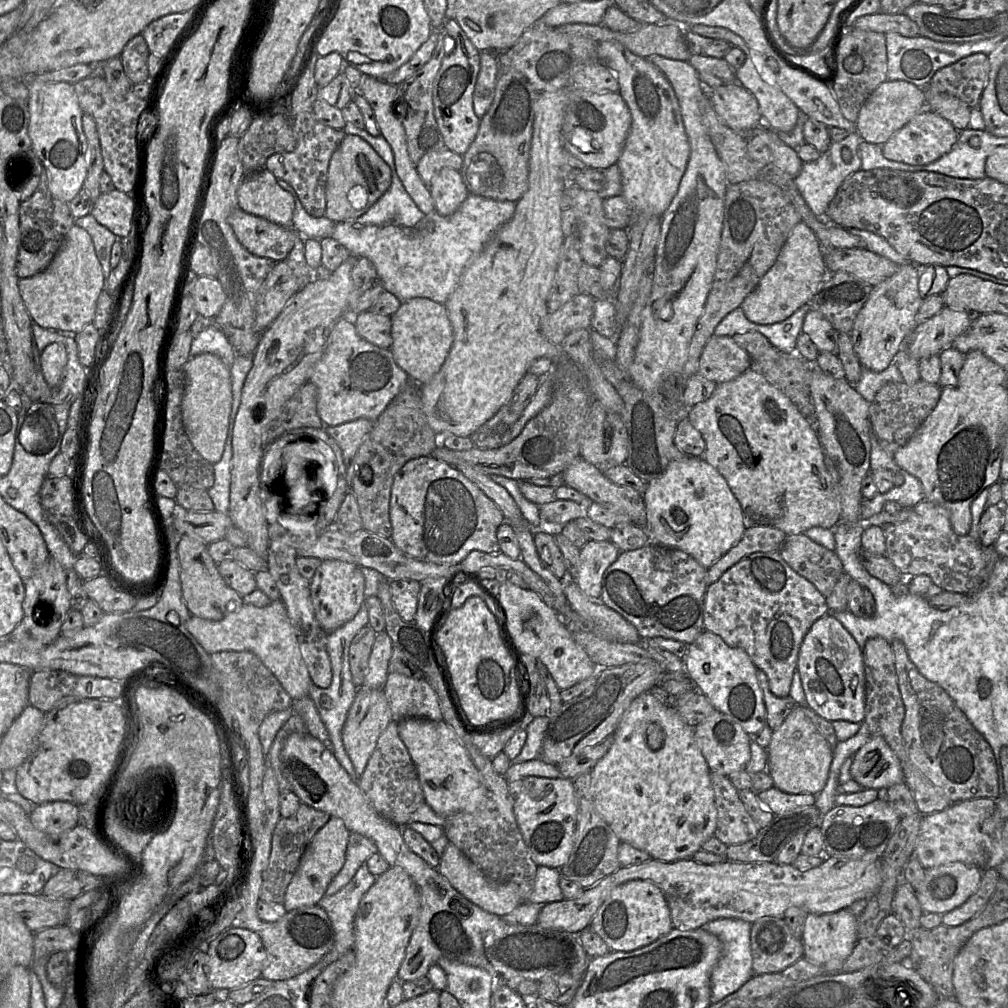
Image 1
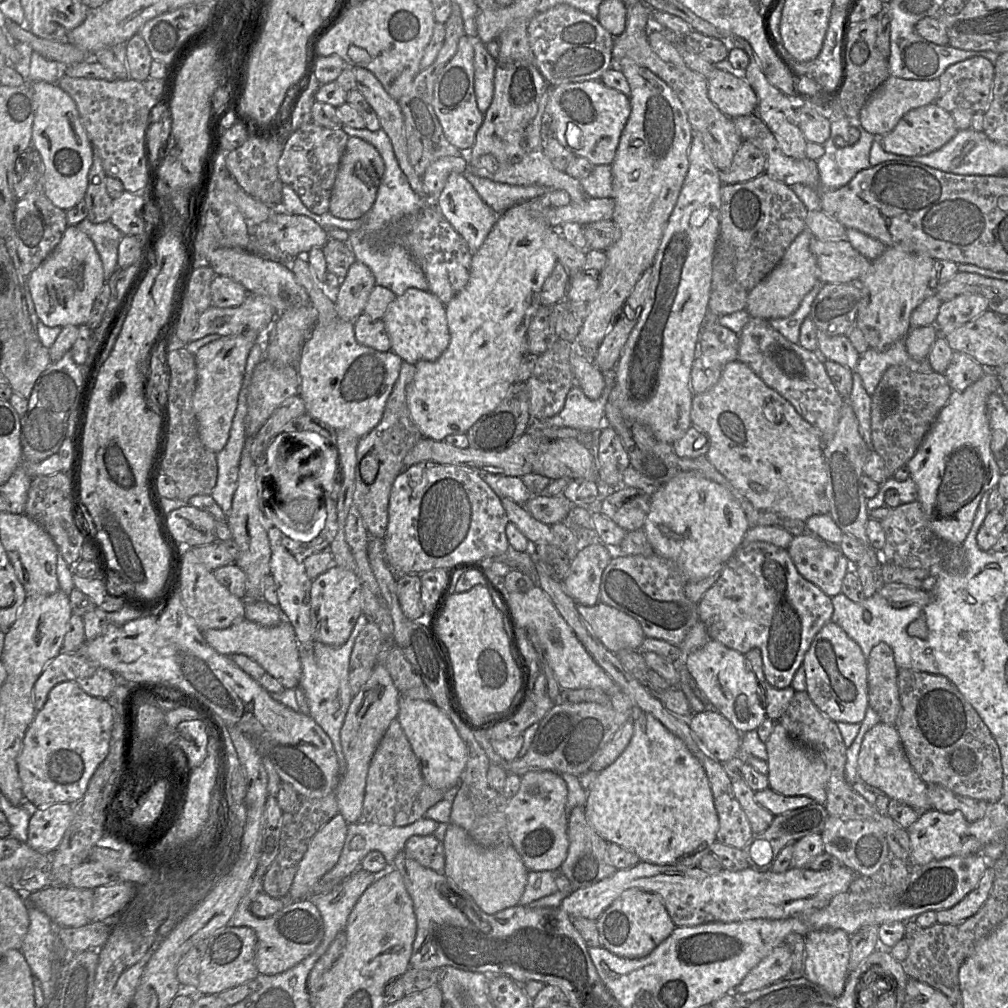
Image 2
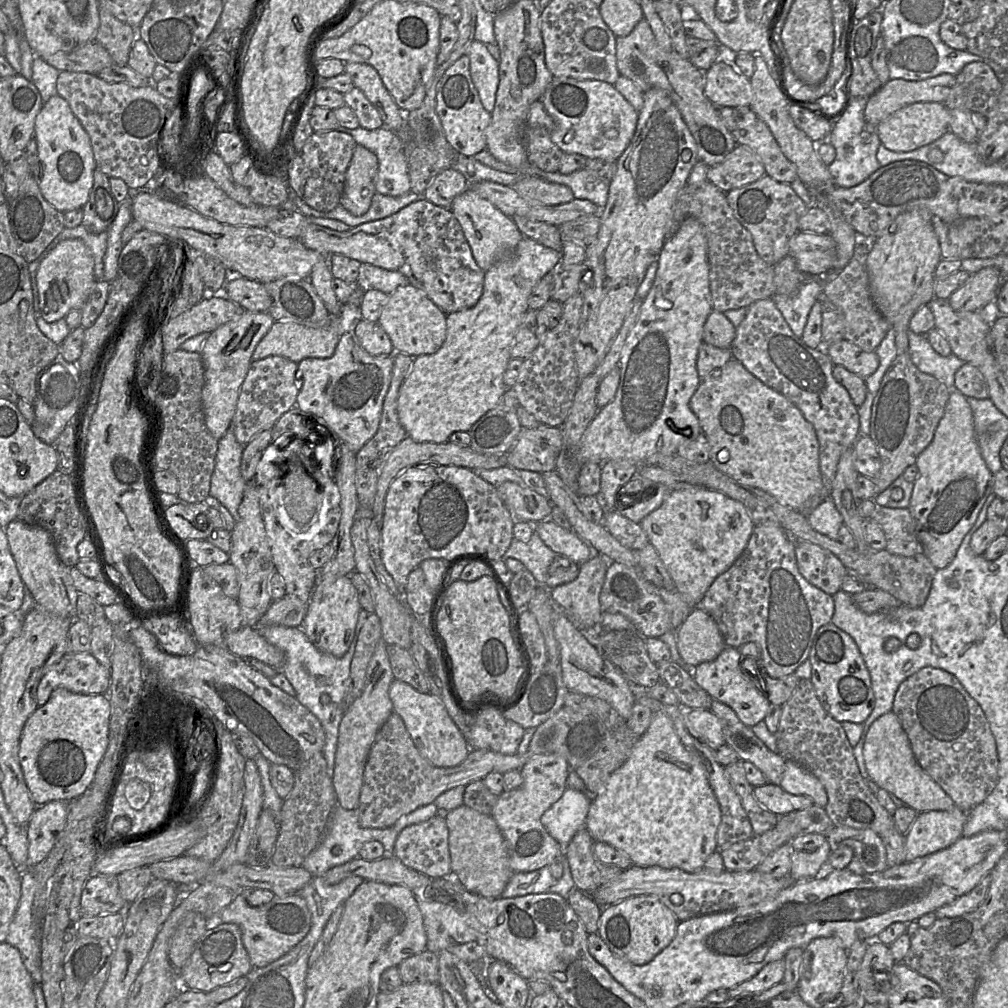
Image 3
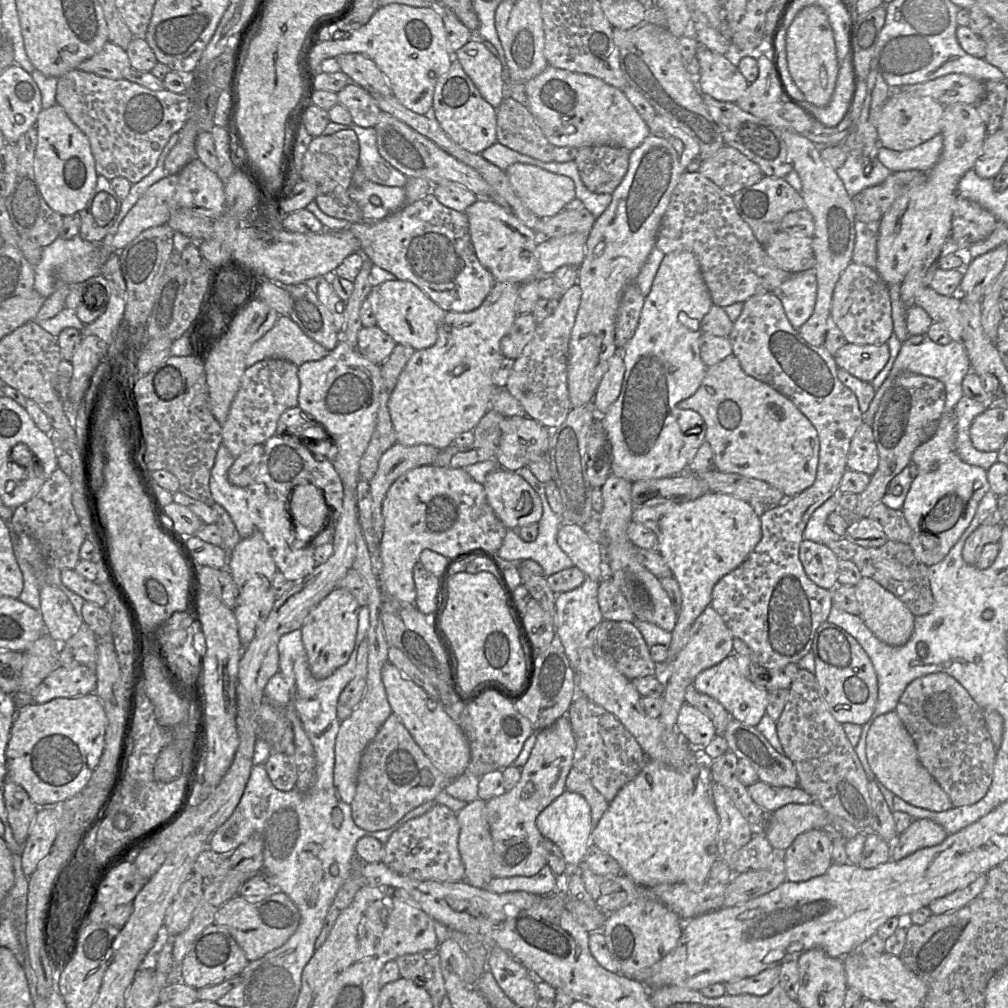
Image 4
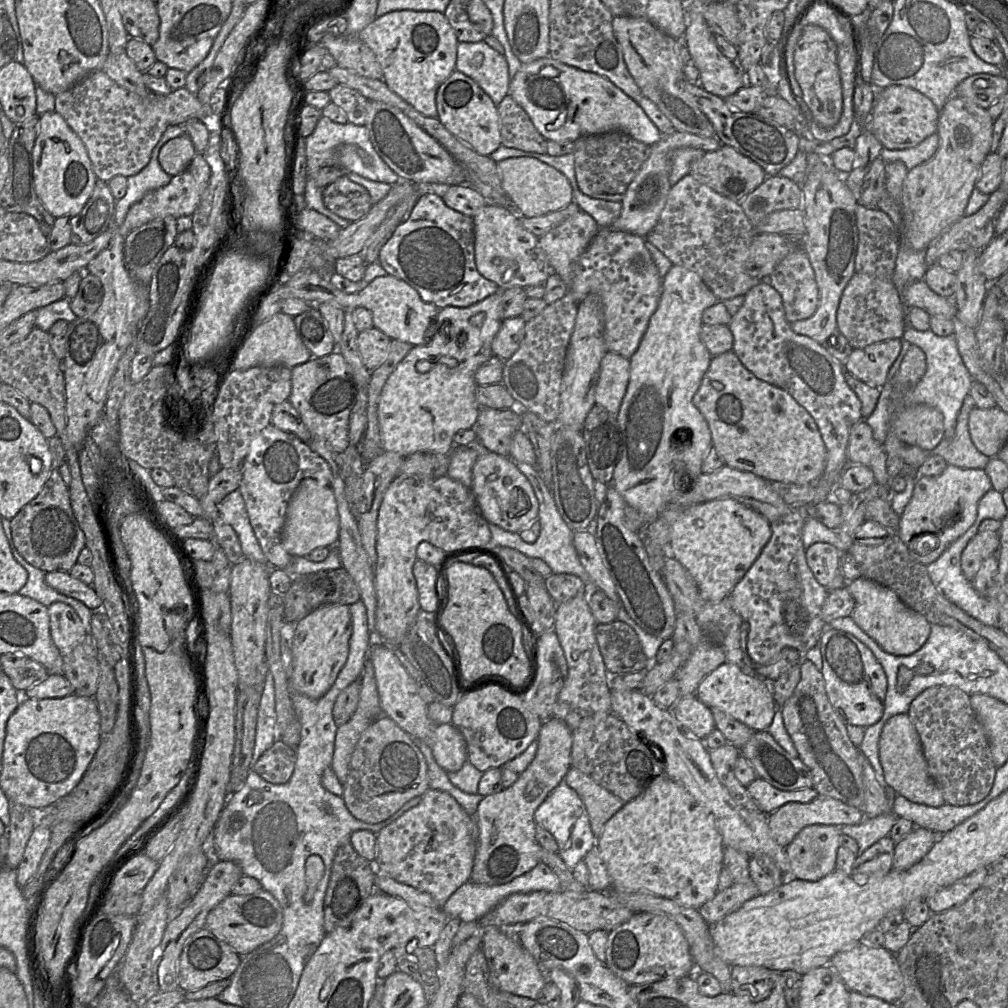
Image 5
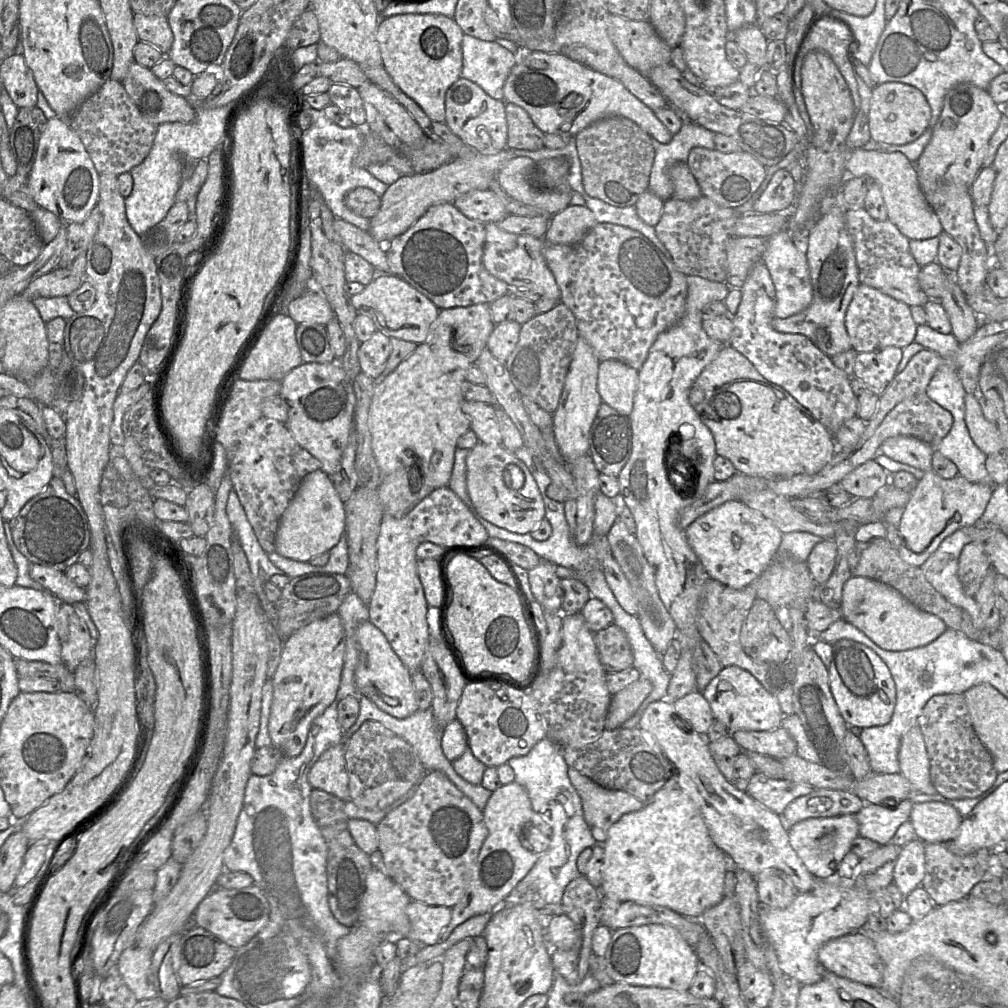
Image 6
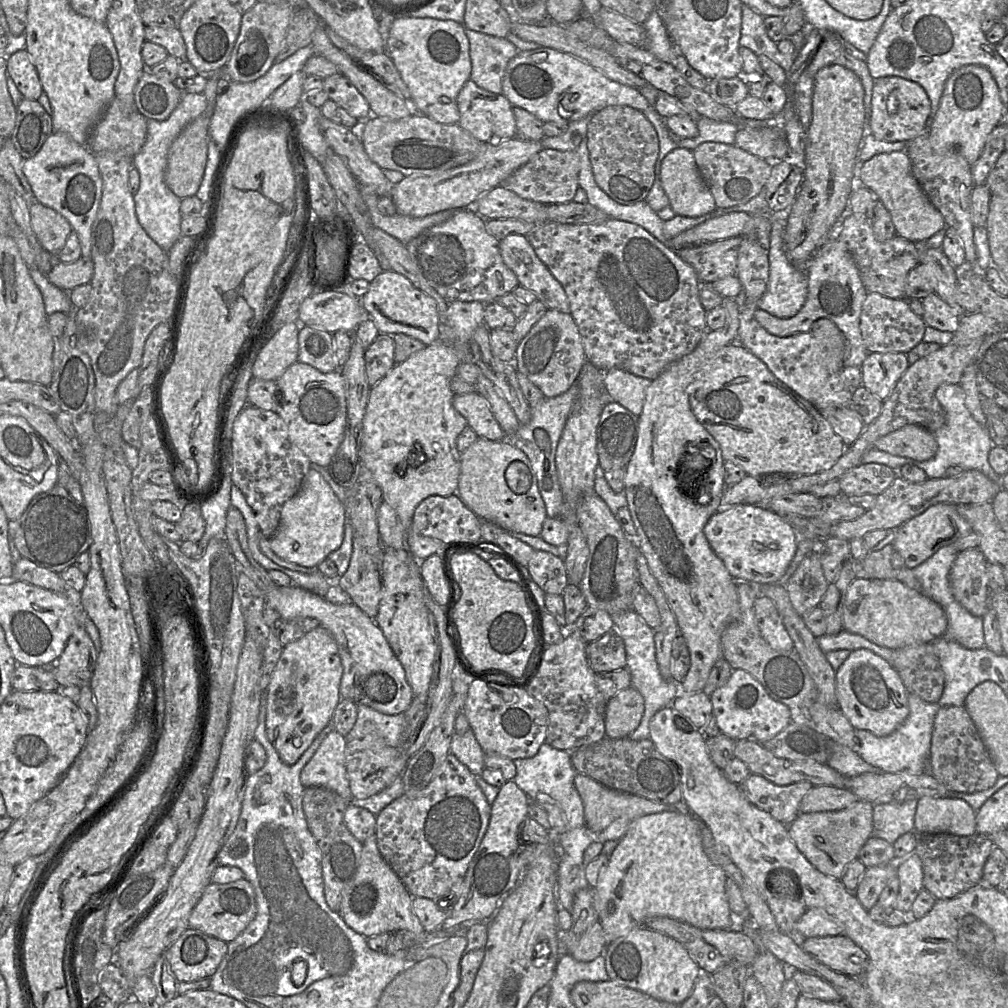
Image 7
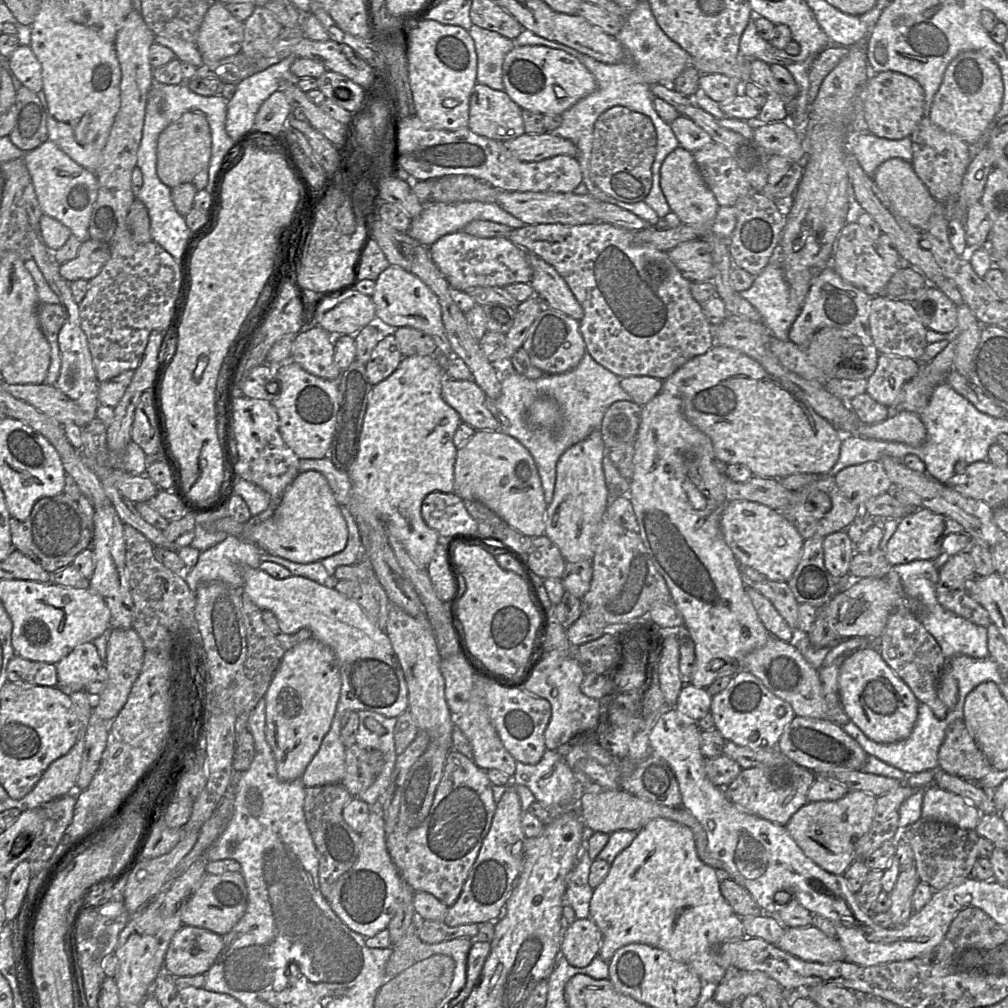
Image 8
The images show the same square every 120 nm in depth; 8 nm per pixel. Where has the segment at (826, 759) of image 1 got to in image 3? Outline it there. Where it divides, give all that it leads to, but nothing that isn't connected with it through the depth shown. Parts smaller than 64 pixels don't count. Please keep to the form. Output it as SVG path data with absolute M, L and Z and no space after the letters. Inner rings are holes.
M791 760L785 761L779 786L790 794L809 797L818 807L825 809L827 805L827 793L820 780Z

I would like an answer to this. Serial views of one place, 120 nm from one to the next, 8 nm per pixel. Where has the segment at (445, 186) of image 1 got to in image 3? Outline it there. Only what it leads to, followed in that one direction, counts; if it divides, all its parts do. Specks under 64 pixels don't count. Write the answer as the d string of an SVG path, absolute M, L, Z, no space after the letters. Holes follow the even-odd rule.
M471 186L454 198L450 210L461 225L476 263L485 272L508 257L524 237L512 218L478 195Z

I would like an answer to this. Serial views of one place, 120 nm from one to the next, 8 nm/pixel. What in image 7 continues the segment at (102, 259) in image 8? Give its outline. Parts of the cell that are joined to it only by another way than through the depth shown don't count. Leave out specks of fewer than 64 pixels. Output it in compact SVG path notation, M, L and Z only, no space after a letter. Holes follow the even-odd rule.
M80 257L75 262L57 262L46 276L51 284L64 292L70 292L79 285L90 283L93 272L92 259Z

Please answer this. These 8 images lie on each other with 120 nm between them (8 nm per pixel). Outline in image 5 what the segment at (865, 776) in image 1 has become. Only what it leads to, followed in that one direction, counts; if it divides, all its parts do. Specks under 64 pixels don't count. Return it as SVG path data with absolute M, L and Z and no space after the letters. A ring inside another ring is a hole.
M896 714L886 721L879 740L879 759L885 783L898 795L930 807L940 807L946 803L942 791L930 776L920 736L908 714Z

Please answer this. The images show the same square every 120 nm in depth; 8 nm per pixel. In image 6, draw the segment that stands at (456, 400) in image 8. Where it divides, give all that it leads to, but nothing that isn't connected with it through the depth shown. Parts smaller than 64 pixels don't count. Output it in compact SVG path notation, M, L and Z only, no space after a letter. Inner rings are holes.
M464 400L462 411L469 418L470 428L476 433L480 443L502 445L495 404Z

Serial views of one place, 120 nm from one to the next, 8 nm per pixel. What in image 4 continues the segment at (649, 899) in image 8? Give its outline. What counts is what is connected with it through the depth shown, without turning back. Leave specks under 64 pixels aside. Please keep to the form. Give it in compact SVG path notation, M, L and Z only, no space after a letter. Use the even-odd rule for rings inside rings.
M649 760L641 772L633 780L624 785L615 798L609 803L608 809L592 830L591 843L595 844L602 851L614 858L620 865L622 873L630 877L636 884L653 887L658 884L682 882L686 883L688 886L703 886L707 882L712 864L719 858L717 851L719 824L719 816L710 792L710 770L708 768L703 765L699 775L693 775L686 771L678 771L663 762Z

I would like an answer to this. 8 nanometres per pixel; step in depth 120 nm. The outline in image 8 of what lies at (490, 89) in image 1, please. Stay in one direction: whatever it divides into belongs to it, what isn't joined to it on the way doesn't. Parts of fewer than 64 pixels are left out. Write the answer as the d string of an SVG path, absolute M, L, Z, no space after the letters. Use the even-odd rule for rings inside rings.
M474 24L468 33L474 41L477 56L477 83L504 91L502 66L505 56L514 49L515 42Z

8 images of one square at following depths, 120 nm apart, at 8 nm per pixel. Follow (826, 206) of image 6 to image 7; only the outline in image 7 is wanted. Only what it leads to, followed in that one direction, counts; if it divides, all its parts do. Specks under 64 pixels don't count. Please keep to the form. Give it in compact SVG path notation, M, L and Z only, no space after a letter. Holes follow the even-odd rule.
M834 229L831 230L829 238L821 245L816 255L809 263L807 267L807 274L808 274L807 300L802 309L794 317L778 318L766 312L765 310L758 308L755 311L756 320L763 328L765 328L772 335L776 335L778 337L788 337L810 331L812 325L819 319L824 318L829 319L837 325L837 327L844 335L845 340L843 361L844 367L854 364L860 364L863 359L865 361L865 359L868 356L868 351L863 341L860 330L860 315L868 291L866 290L862 282L858 268L850 252L848 251L845 244L840 239L838 239L838 233L834 233Z

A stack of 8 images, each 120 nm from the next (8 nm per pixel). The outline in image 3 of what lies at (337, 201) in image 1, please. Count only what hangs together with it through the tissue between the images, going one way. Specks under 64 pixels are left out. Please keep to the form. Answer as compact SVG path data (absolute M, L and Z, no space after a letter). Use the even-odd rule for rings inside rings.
M357 144L346 172L345 186L339 205L355 216L365 214L372 201L378 172L376 155Z

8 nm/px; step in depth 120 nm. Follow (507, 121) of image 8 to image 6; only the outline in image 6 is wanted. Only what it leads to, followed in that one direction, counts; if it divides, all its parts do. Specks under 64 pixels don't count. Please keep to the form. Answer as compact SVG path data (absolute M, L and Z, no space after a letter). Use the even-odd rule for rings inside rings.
M460 77L445 94L445 124L467 145L489 155L507 148L505 101L490 97L472 81Z

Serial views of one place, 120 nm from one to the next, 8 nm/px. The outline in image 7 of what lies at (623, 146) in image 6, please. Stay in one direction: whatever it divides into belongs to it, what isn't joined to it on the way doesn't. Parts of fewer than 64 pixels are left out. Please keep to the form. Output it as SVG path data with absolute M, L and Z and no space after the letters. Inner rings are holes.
M608 106L592 114L587 146L595 182L614 201L633 205L645 200L655 179L659 140L643 112L629 106Z

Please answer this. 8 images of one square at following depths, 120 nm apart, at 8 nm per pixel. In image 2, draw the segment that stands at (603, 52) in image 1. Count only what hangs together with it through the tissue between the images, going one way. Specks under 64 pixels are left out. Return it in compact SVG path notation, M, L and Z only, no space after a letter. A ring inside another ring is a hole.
M628 58L620 61L617 71L622 72L629 83L631 105L629 118L611 163L611 198L615 203L611 220L618 228L618 239L605 251L607 262L599 275L599 287L595 298L588 303L588 313L577 337L578 348L586 353L595 353L611 326L614 314L623 306L641 275L653 265L663 231L689 169L688 154L694 134L682 103L664 81Z

